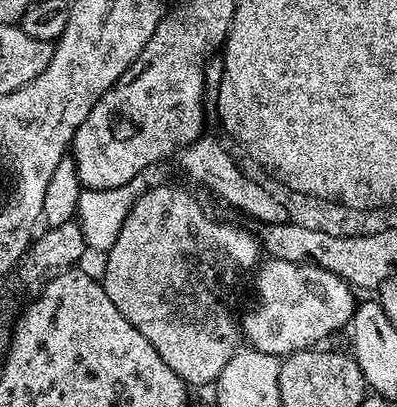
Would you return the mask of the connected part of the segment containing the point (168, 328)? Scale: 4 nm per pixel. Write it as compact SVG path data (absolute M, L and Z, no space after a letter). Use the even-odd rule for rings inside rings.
M163 184L159 188L149 188L146 192L144 189L131 206L131 210L127 214L127 222L123 222L123 230L119 230L119 238L115 238L115 246L111 246L104 257L106 260L103 283L111 302L115 302L115 306L119 306L123 318L127 318L127 322L131 322L131 326L135 326L135 330L139 330L139 334L143 334L143 338L147 338L147 342L151 342L151 346L155 346L155 350L159 350L159 358L163 358L163 362L167 362L167 366L171 366L171 370L175 370L175 374L179 374L179 378L184 380L186 385L207 384L209 386L217 381L220 371L239 351L239 345L237 345L239 320L238 317L237 320L233 317L233 312L229 309L229 291L236 286L237 279L244 272L252 273L258 267L257 252L259 256L257 238L250 229L248 232L245 228L236 228L233 224L224 224L223 221L216 220L187 189L172 188L169 184Z

